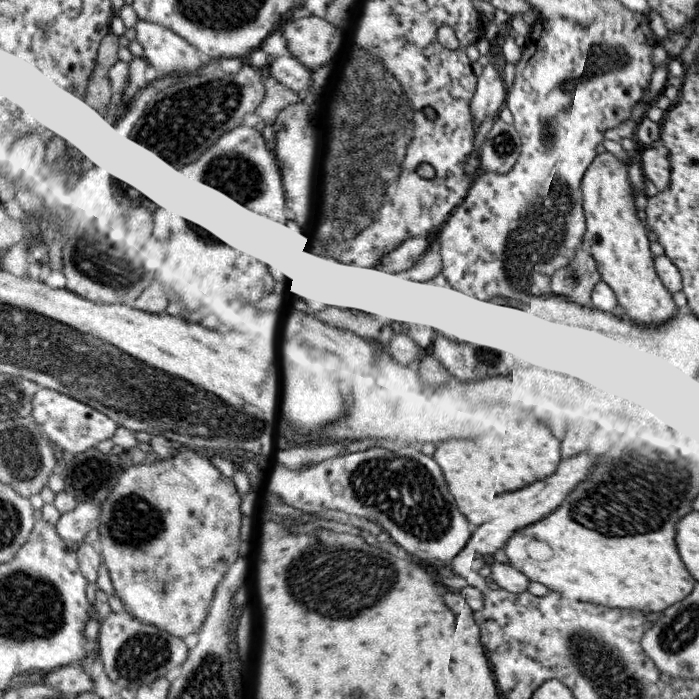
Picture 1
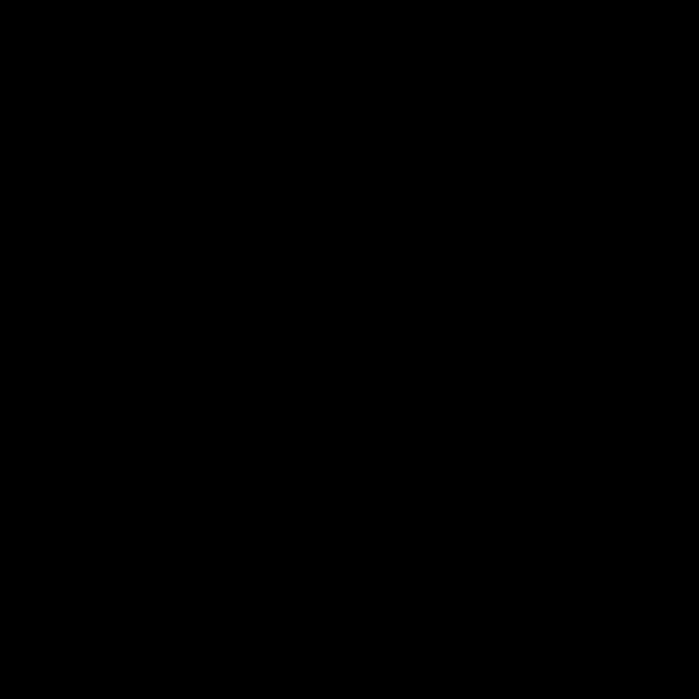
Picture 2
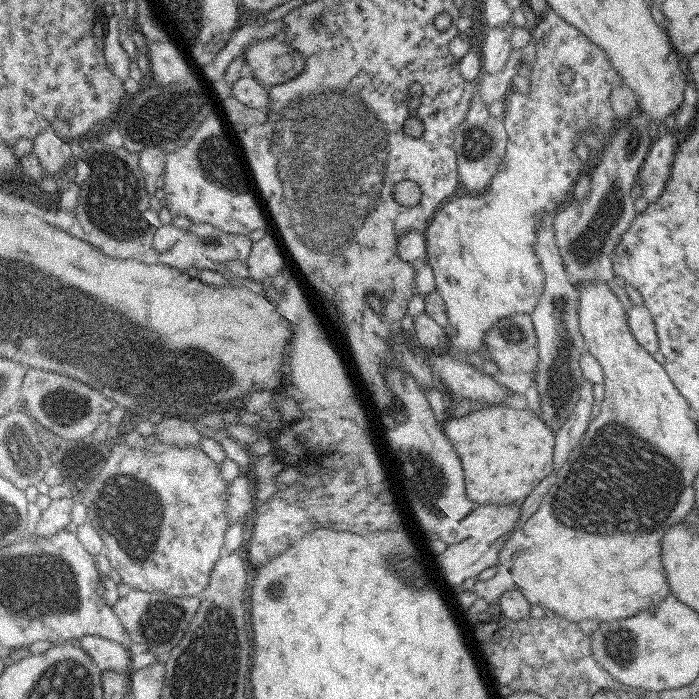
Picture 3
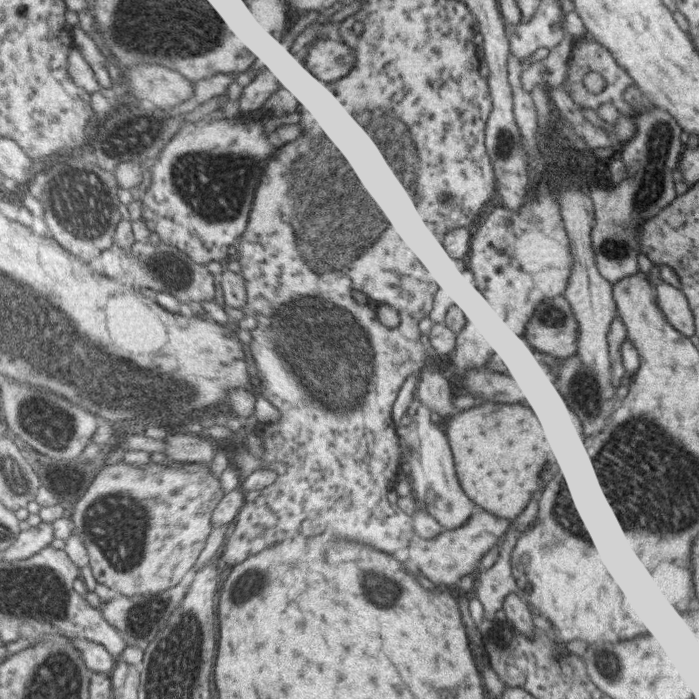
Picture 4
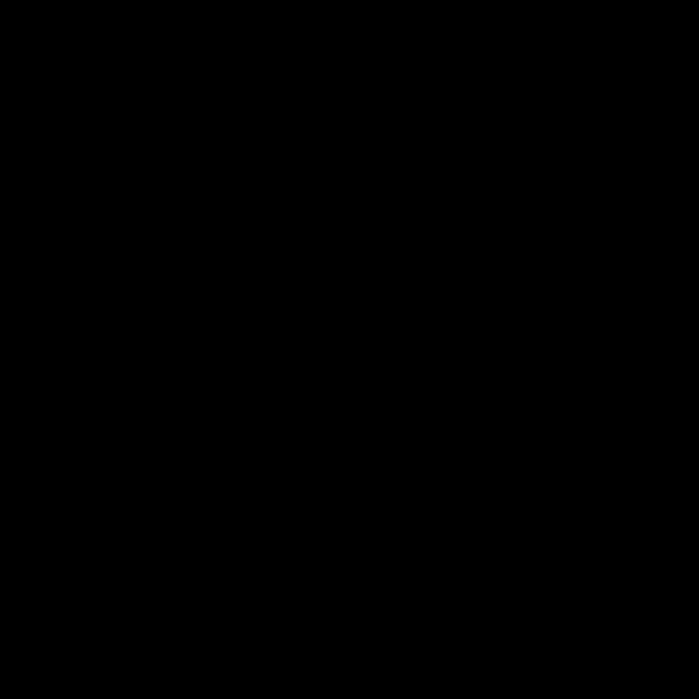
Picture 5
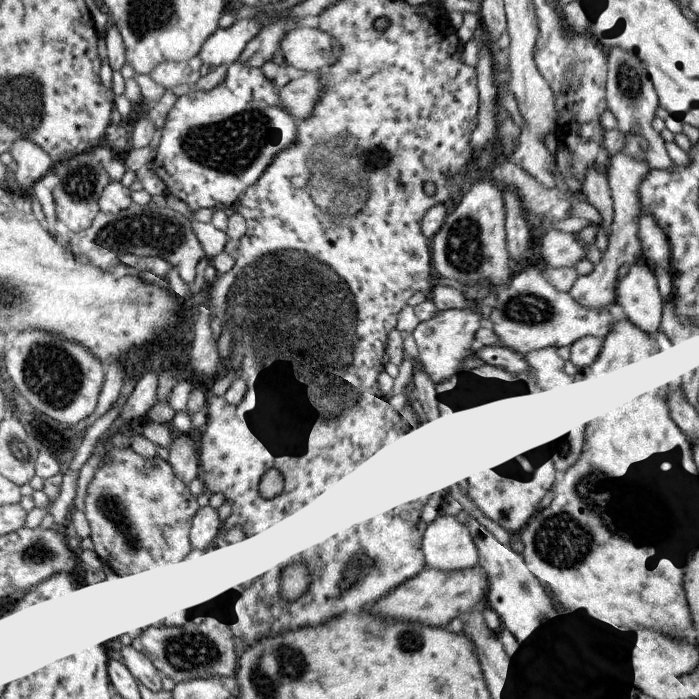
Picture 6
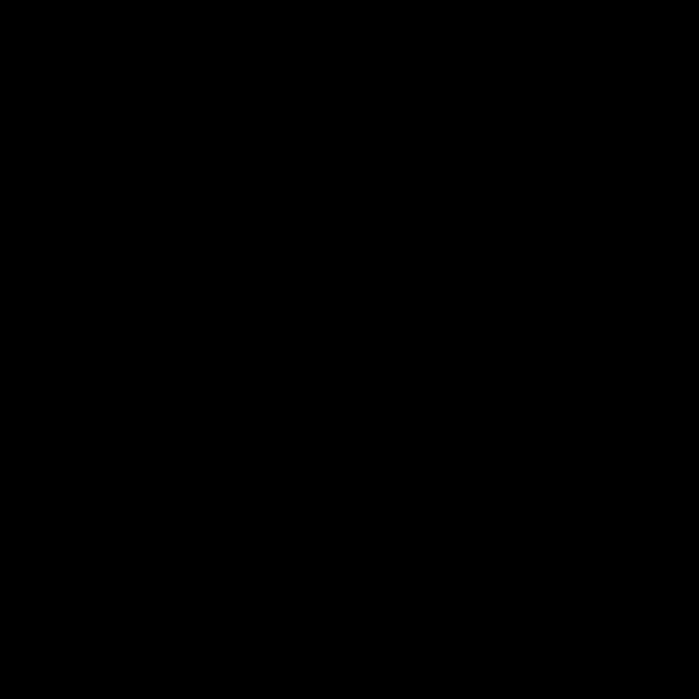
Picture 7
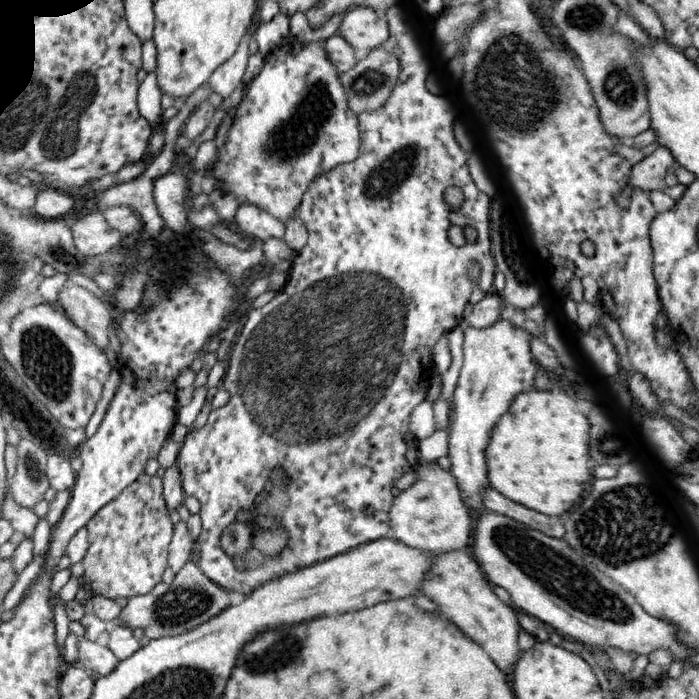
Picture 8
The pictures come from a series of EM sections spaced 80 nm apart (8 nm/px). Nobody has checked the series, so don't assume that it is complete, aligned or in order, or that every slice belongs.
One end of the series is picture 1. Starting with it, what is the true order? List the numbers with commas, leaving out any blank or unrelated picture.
1, 3, 4, 6, 8

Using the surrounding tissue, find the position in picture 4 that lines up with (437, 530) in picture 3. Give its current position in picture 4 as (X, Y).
(431, 512)

